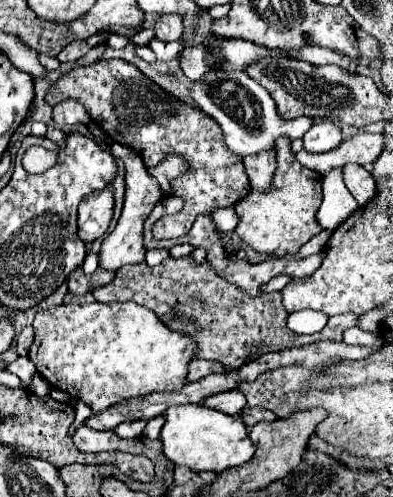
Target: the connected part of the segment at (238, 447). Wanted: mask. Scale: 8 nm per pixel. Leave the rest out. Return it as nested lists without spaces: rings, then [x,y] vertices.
[[[175,405],[165,413],[165,425],[161,431],[163,453],[175,465],[185,465],[191,471],[225,471],[229,467],[239,467],[247,463],[255,445],[247,435],[247,429],[239,417],[219,413],[203,405]]]

